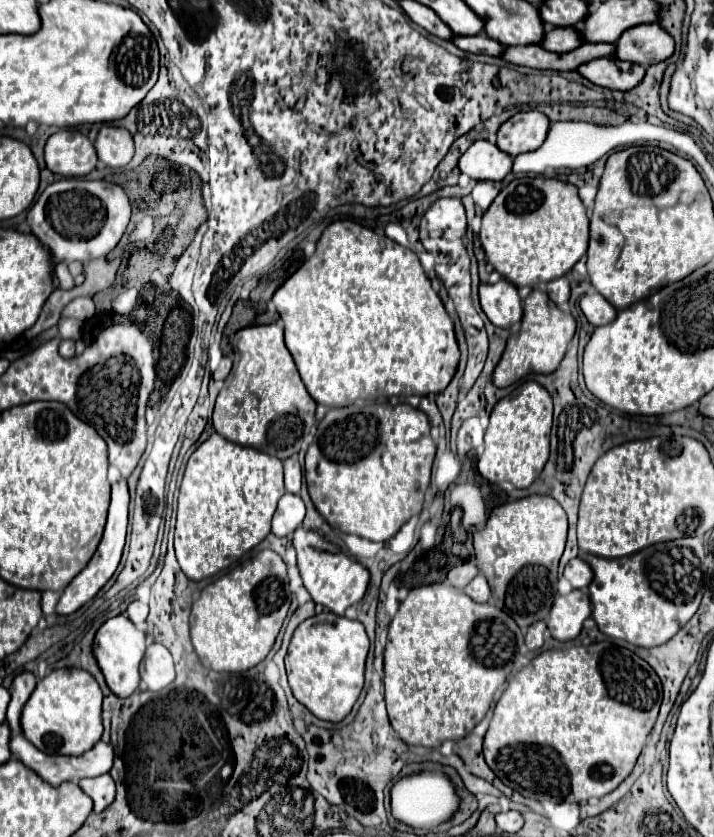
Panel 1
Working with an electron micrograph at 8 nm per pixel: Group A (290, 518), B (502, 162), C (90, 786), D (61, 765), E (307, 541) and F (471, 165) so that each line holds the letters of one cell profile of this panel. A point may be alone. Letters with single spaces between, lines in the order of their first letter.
A
B F
C
D
E

